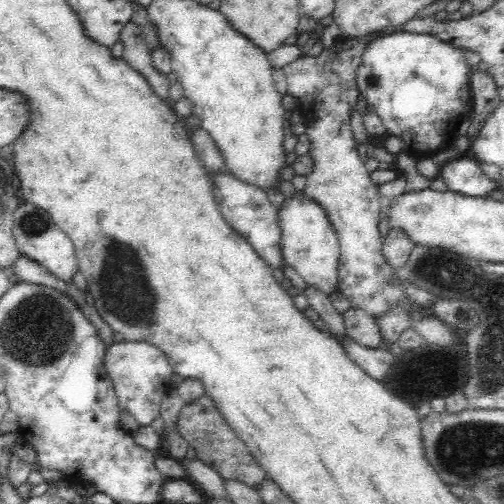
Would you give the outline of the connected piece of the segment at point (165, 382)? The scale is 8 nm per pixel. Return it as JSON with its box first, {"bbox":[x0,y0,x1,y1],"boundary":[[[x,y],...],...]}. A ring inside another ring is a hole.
{"bbox":[103,340,177,426],"boundary":[[[123,340],[112,343],[105,350],[103,363],[113,382],[121,410],[132,414],[139,426],[150,425],[159,415],[162,398],[173,391],[177,381],[166,355],[157,346],[148,342]]]}

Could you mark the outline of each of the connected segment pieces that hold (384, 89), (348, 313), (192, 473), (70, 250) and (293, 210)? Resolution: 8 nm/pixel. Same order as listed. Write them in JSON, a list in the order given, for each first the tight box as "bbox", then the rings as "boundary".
[{"bbox":[356,31,471,157],"boundary":[[[396,31],[377,37],[366,46],[356,72],[356,85],[387,128],[388,136],[400,135],[406,142],[406,150],[417,157],[426,154],[434,156],[452,140],[458,124],[464,119],[463,110],[468,97],[471,97],[468,74],[469,66],[460,49],[430,34]]]},{"bbox":[343,307,382,348],"boundary":[[[350,307],[343,312],[343,316],[346,335],[368,348],[382,346],[382,337],[377,320],[365,310]]]},{"bbox":[178,456,229,499],"boundary":[[[186,456],[178,459],[187,472],[186,478],[194,481],[199,490],[202,491],[206,498],[210,499],[229,499],[226,489],[223,485],[223,478],[212,467],[204,464],[196,456],[194,459]]]},{"bbox":[12,203,78,284],"boundary":[[[24,203],[14,210],[12,234],[20,255],[36,261],[56,278],[68,284],[78,272],[78,261],[73,242],[67,234],[62,234],[46,210],[30,203]]]},{"bbox":[277,191,340,296],"boundary":[[[298,191],[294,196],[285,198],[277,213],[283,262],[292,266],[308,285],[330,296],[338,284],[337,266],[340,251],[339,240],[326,215],[326,209],[304,192]]]}]

